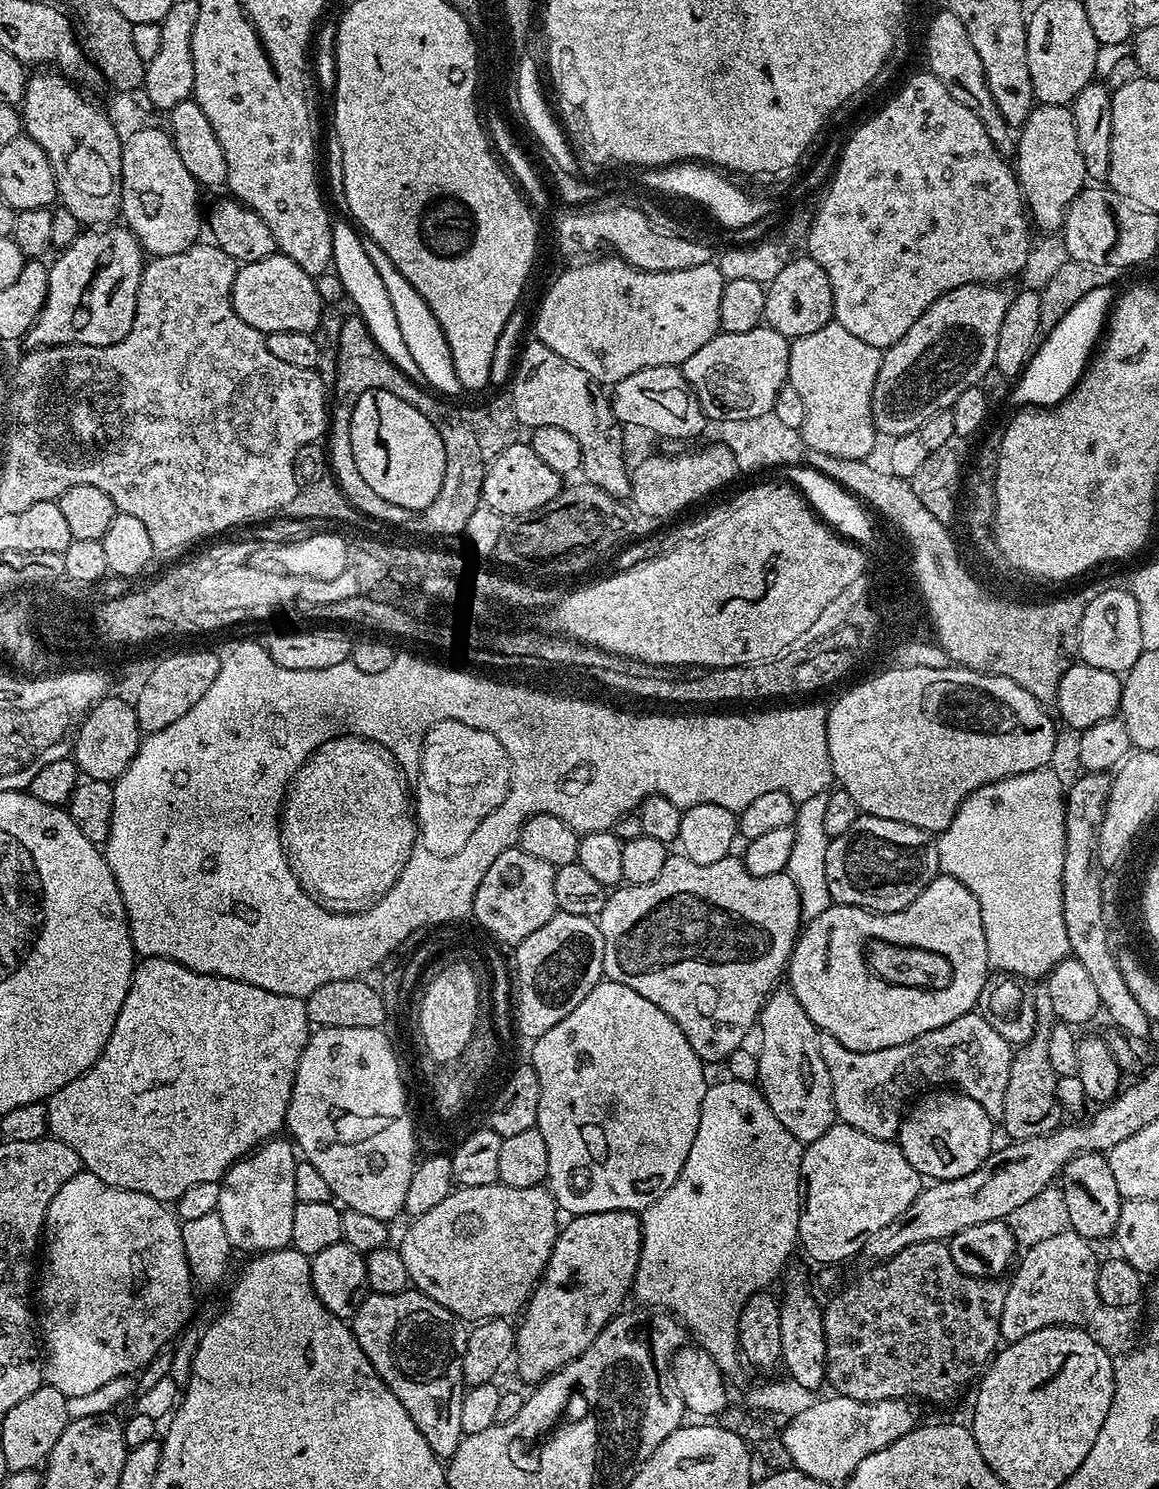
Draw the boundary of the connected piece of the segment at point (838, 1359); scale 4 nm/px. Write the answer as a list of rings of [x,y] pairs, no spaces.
[[[939,1240],[918,1242],[914,1246],[906,1246],[906,1250],[894,1254],[890,1259],[881,1260],[868,1267],[872,1268],[866,1269],[861,1276],[854,1277],[844,1289],[841,1287],[835,1293],[837,1296],[829,1304],[825,1303],[823,1305],[824,1341],[828,1347],[824,1355],[824,1375],[827,1387],[837,1396],[854,1398],[862,1402],[911,1398],[913,1401],[925,1400],[928,1404],[950,1403],[968,1383],[971,1385],[983,1373],[1001,1343],[1002,1306],[1006,1306],[1008,1284],[1000,1278],[978,1278],[958,1270],[958,1266],[954,1266],[954,1262],[950,1258],[950,1250],[947,1243]]]

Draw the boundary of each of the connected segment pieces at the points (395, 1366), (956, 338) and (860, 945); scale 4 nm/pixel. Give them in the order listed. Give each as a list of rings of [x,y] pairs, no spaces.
[[[405,1290],[398,1294],[372,1292],[352,1315],[350,1327],[362,1354],[370,1358],[376,1376],[406,1406],[406,1414],[418,1426],[435,1456],[450,1458],[464,1436],[462,1398],[466,1391],[462,1358],[469,1329],[465,1321],[438,1306],[426,1294]]]
[[[967,284],[942,294],[925,310],[922,318],[918,318],[918,322],[914,322],[902,338],[898,338],[898,342],[883,349],[878,378],[872,391],[872,424],[881,437],[895,438],[911,432],[919,433],[926,418],[949,411],[962,390],[977,387],[982,377],[994,367],[998,330],[1002,330],[1002,318],[1006,318],[1006,310],[1013,298],[1013,293],[1004,288],[1007,287]]]
[[[940,874],[901,912],[871,912],[858,906],[833,903],[831,908],[818,914],[818,918],[807,921],[792,947],[792,956],[788,959],[786,969],[786,984],[788,980],[787,987],[794,994],[794,998],[798,998],[802,1010],[806,1010],[806,1014],[815,1022],[820,1032],[838,1038],[844,1048],[855,1052],[869,1052],[886,1050],[886,1046],[902,1046],[902,1042],[910,1042],[922,1034],[930,1034],[930,1030],[938,1030],[938,1026],[946,1026],[946,1022],[954,1022],[954,1018],[962,1018],[962,1014],[973,1011],[989,975],[986,930],[982,926],[982,910],[978,906],[978,898],[974,898],[974,894],[970,894],[970,890],[966,890],[966,886],[962,886],[962,882],[958,882],[953,876]]]

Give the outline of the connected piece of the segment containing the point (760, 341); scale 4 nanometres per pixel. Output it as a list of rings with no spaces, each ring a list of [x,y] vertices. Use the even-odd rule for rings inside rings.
[[[761,326],[741,332],[721,331],[714,338],[710,338],[710,342],[702,346],[702,350],[690,354],[690,358],[686,358],[686,362],[682,365],[682,371],[686,382],[694,390],[705,417],[709,421],[748,419],[770,412],[778,394],[788,384],[789,343],[789,337],[778,334],[778,330]]]

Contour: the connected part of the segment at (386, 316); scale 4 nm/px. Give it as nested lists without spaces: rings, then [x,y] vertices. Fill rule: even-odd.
[[[335,221],[332,225],[332,262],[333,271],[342,280],[343,288],[349,303],[356,306],[357,315],[363,319],[369,334],[379,346],[381,352],[404,373],[410,380],[418,385],[425,385],[422,370],[415,365],[406,342],[403,341],[402,330],[399,329],[398,318],[390,303],[390,294],[379,277],[378,270],[371,262],[370,256],[366,254],[364,240],[359,231],[349,222]],[[347,222],[347,223],[346,223]]]

